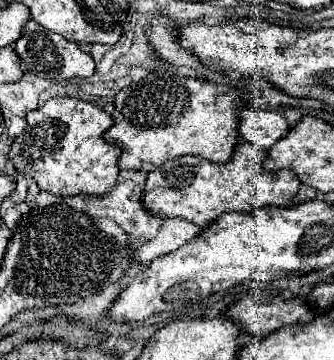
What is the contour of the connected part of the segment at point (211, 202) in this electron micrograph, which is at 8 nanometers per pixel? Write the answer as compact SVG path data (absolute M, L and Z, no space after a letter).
M248 141L236 145L234 155L228 163L212 163L194 155L170 159L160 169L148 173L142 203L152 215L160 219L180 217L196 223L198 227L208 227L228 211L250 213L266 205L288 205L300 189L298 177L292 171L266 171L262 167L264 159L266 151Z

